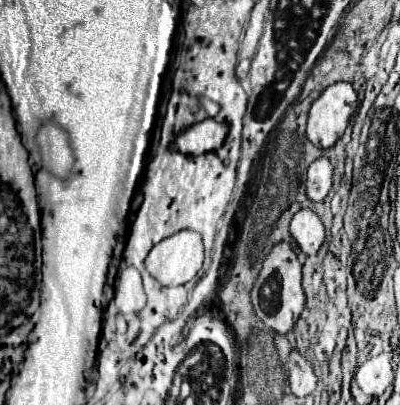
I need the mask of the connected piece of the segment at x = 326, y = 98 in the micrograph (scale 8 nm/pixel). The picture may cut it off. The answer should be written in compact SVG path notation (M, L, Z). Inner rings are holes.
M350 83L330 85L310 107L308 139L318 149L330 149L344 135L356 107L358 95Z

